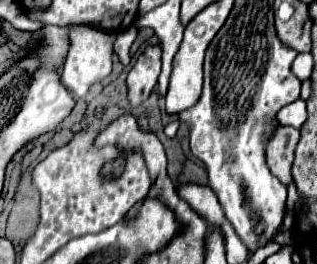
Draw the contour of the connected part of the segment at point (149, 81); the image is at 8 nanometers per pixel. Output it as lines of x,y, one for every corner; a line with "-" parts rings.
150,44
140,54
132,70
128,72
126,84
128,84
128,100
134,108
142,106
144,100
148,100
152,88
156,86
158,74
160,74
160,44

